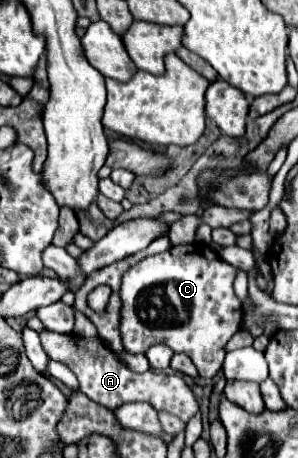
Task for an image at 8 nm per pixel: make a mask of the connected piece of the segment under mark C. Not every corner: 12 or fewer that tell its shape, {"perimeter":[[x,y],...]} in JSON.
{"perimeter":[[206,244],[122,276],[124,348],[168,344],[214,378],[237,273]]}

